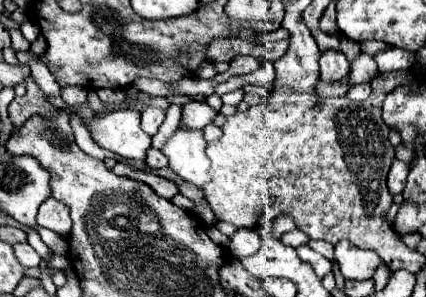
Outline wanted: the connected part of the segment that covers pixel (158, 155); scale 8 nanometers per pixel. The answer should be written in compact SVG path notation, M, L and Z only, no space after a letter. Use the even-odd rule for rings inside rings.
M149 150L149 166L151 168L167 168L169 162L167 162L167 156L161 152L161 150Z

